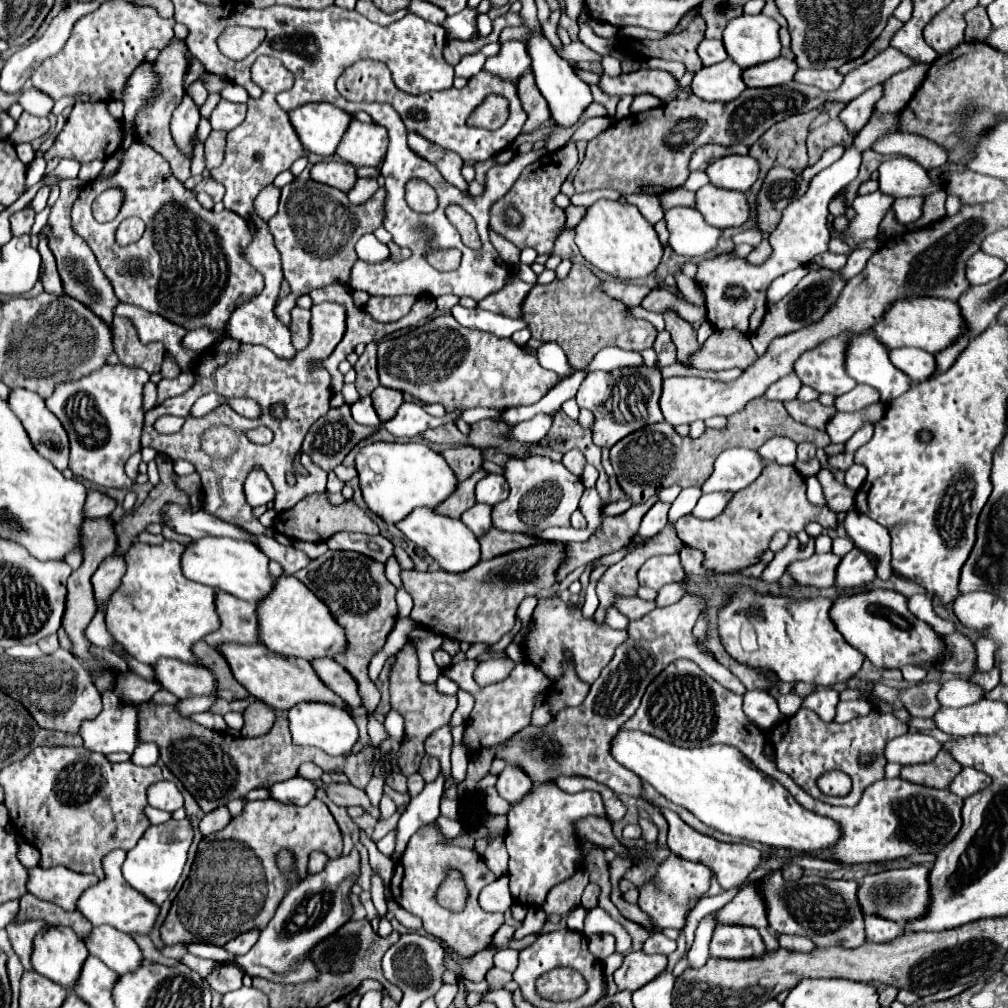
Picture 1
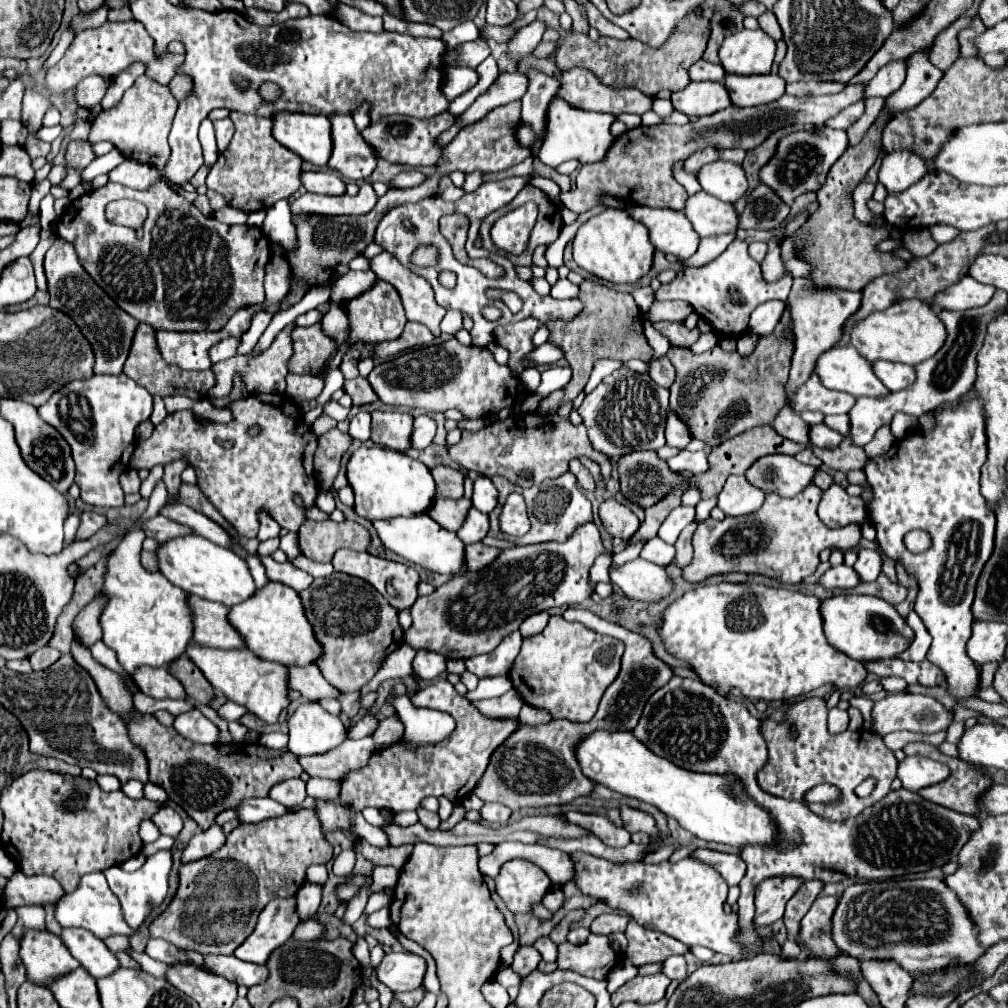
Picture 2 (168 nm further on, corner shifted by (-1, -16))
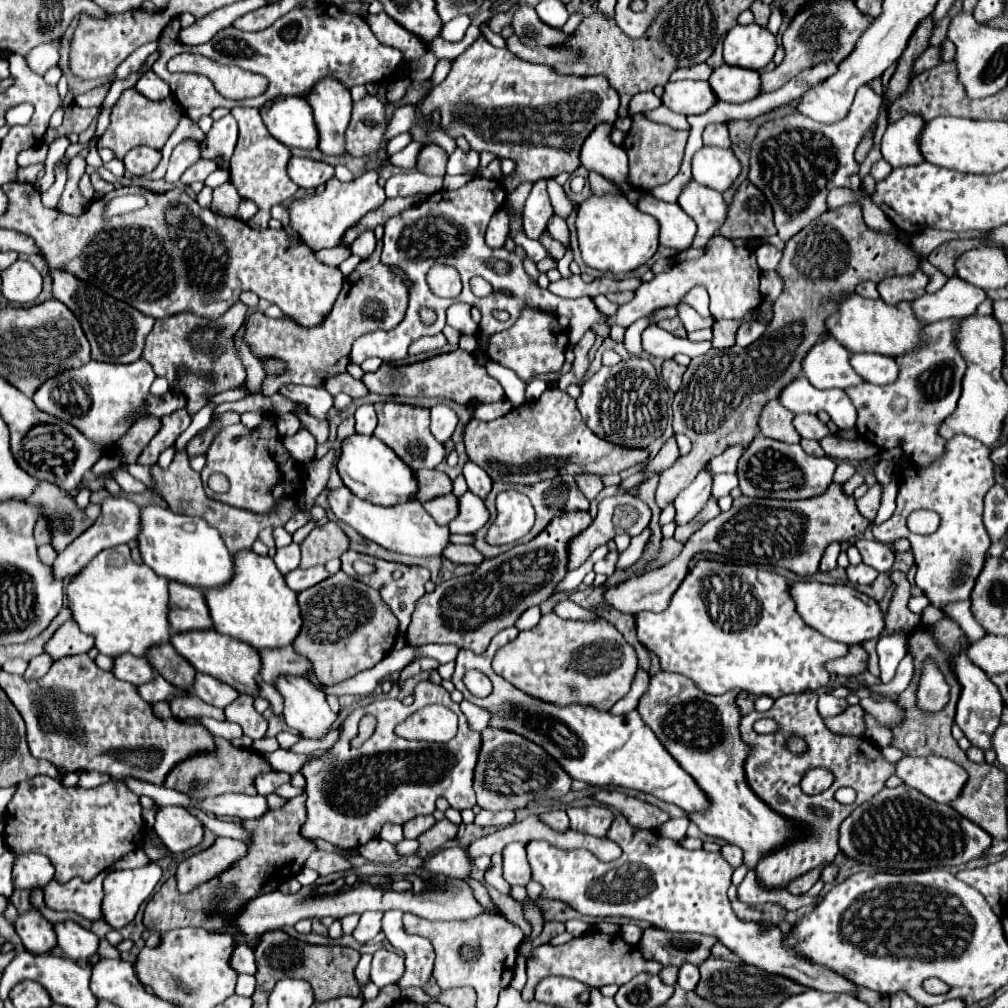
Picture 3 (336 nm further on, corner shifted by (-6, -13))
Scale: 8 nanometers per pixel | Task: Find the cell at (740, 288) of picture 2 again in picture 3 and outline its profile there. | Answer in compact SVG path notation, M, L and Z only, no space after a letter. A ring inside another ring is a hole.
M714 235L706 243L706 253L698 259L690 261L678 261L670 271L664 271L660 275L654 275L652 281L642 283L636 289L636 297L620 305L618 313L608 319L610 325L618 323L624 327L630 327L636 319L650 315L658 307L670 307L678 305L678 301L694 287L704 285L710 295L710 313L714 319L740 319L748 311L756 309L762 303L760 295L760 269L756 265L756 257L752 255L752 249L746 245L734 245L730 239L722 235Z

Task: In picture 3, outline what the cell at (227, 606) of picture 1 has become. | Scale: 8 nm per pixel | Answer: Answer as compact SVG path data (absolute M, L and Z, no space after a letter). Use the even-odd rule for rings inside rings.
M178 581L168 583L168 621L172 633L184 633L192 629L212 629L210 613L202 593L196 587L182 585Z

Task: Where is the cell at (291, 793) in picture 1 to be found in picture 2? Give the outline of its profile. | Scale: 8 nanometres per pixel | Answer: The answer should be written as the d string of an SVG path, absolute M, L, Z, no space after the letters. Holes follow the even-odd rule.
M249 798L249 800L245 800L245 804L241 804L237 808L237 812L239 812L241 822L255 824L255 822L261 822L261 820L285 816L285 814L291 812L291 808L277 804L273 798Z

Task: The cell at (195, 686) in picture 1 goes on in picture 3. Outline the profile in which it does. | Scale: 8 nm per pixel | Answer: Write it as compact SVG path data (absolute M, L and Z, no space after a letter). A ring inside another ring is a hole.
M124 653L122 657L114 657L112 673L116 679L128 681L132 685L142 685L154 677L154 669L150 667L150 663L130 653Z

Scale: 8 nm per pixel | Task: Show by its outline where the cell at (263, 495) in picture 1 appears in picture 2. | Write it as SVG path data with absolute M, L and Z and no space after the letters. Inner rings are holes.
M259 512L259 522L261 522L261 528L259 528L259 540L267 540L267 538L275 538L279 536L279 524L269 516L269 512Z

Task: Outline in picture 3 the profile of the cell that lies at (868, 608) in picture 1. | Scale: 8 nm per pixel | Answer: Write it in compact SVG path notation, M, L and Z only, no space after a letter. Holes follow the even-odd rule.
M798 581L790 583L790 595L794 597L794 605L802 621L806 621L806 625L832 641L844 645L860 645L872 637L878 637L884 629L884 613L880 611L878 603L868 595L856 591L854 587L826 585L818 581Z

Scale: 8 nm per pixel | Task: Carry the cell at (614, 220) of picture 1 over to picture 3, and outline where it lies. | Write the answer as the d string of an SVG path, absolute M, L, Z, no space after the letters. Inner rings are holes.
M616 193L590 195L578 205L576 233L582 261L602 273L628 273L644 265L658 249L658 221L638 211L626 197Z

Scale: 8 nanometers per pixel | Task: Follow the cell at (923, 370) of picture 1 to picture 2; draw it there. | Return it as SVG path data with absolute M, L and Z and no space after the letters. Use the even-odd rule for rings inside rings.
M877 360L873 362L873 372L877 374L877 378L891 390L901 390L907 388L909 384L913 384L915 380L915 372L913 366L909 364L901 364L901 362L885 362L885 360Z

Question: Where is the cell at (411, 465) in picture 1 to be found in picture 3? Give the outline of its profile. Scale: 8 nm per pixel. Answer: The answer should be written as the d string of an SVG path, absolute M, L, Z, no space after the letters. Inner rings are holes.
M350 435L342 441L340 447L340 455L336 461L336 469L340 473L342 483L356 493L360 499L366 499L370 503L376 505L398 505L398 503L406 503L414 497L418 485L414 479L414 473L410 471L410 467L406 467L396 453L386 447L380 439L376 439L374 435Z

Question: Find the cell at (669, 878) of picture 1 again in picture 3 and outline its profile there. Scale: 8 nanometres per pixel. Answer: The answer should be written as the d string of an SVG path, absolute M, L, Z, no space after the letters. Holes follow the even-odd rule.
M614 815L606 839L612 839L622 847L622 855L610 863L598 861L586 849L558 849L548 841L530 841L526 851L532 879L542 885L540 897L560 901L582 915L628 917L648 921L666 931L714 935L744 963L756 965L762 971L790 977L802 987L824 993L856 993L856 985L842 975L812 961L804 961L784 947L782 931L774 923L762 933L756 923L740 921L736 917L726 895L734 869L720 853L684 849L678 841L660 837L656 831L630 827L624 815Z

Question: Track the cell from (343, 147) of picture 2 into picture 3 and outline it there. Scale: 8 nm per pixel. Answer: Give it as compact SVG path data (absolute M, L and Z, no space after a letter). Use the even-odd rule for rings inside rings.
M326 77L326 81L318 81L304 99L312 107L314 123L318 125L318 149L326 155L346 153L344 131L352 113L350 91L340 81Z

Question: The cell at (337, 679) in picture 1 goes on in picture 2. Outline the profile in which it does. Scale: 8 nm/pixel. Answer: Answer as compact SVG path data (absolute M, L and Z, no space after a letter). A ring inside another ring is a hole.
M315 664L297 668L291 666L289 668L289 688L301 692L301 696L307 702L321 702L323 698L339 698L341 692L337 692L337 688L333 688L323 676L321 670Z

